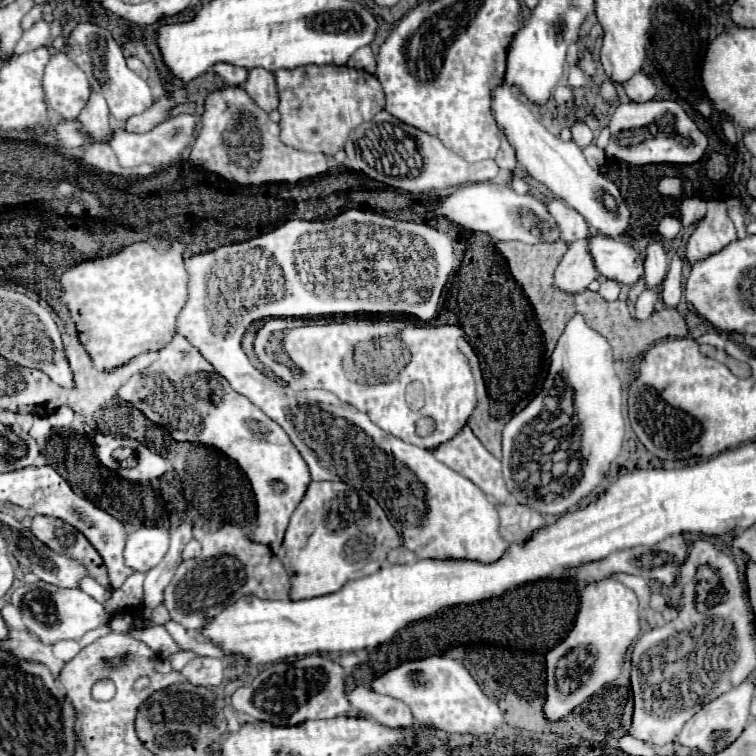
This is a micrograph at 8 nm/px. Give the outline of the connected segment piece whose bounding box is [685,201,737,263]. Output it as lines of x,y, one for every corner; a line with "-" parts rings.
709,201
709,209
703,221
699,221
695,233
689,237
685,259
689,263
695,263
699,259
705,259
717,251
721,251
725,245
737,239
737,231
733,221
727,217
727,209
723,201

